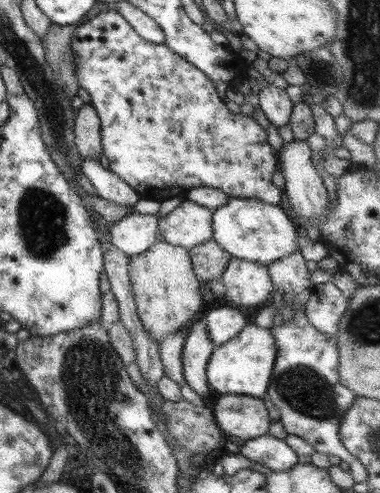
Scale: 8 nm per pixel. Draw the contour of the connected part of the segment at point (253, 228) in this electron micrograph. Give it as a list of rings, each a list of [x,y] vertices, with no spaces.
[[[231,198],[212,213],[213,240],[232,258],[271,265],[295,251],[300,227],[279,205],[249,198]]]

